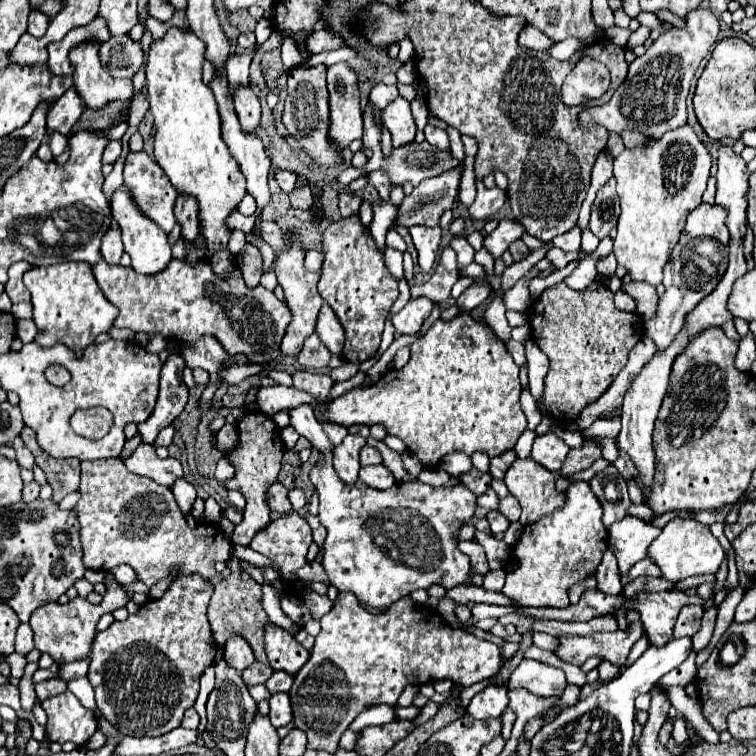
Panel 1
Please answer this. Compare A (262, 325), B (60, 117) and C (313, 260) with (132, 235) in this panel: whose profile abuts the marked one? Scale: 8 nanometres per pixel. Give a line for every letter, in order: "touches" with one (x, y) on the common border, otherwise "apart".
A: touches (153, 273)
B: apart
C: apart

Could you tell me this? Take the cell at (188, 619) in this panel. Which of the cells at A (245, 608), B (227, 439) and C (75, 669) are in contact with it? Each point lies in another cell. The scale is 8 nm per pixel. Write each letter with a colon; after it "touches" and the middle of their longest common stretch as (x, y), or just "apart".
A: touches (208, 618)
B: apart
C: touches (88, 667)

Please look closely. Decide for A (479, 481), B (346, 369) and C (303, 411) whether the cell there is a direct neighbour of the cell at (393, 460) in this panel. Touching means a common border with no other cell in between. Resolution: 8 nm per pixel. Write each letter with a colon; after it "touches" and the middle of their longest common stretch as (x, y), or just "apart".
A: apart
B: apart
C: touches (405, 480)

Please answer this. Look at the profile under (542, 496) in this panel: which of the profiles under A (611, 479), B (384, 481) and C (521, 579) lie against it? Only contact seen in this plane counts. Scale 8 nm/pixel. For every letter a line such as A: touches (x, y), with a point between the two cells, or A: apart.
A: apart
B: apart
C: touches (550, 512)

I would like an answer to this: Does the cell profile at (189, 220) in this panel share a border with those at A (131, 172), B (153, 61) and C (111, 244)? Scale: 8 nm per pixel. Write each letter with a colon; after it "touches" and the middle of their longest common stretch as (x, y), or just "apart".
A: touches (173, 207)
B: touches (198, 207)
C: apart

